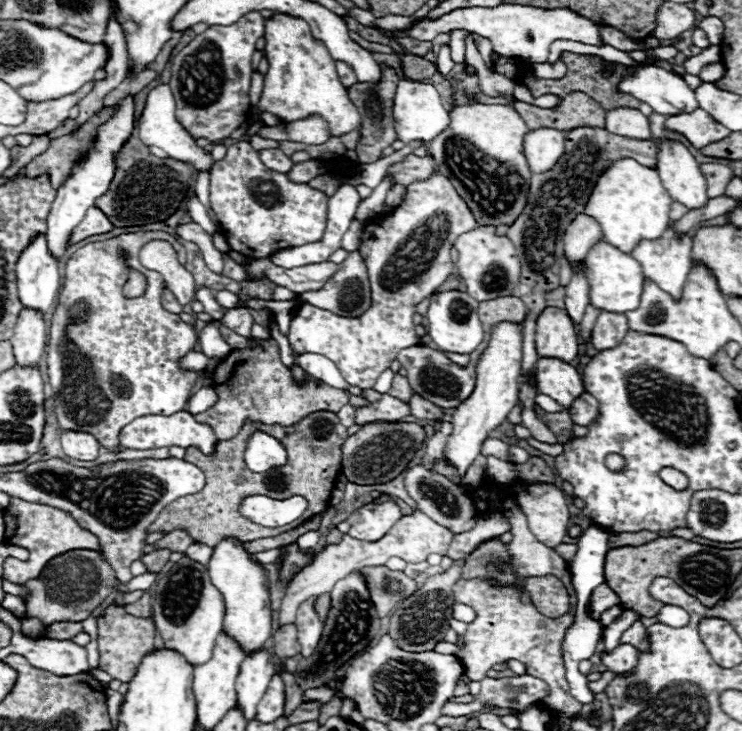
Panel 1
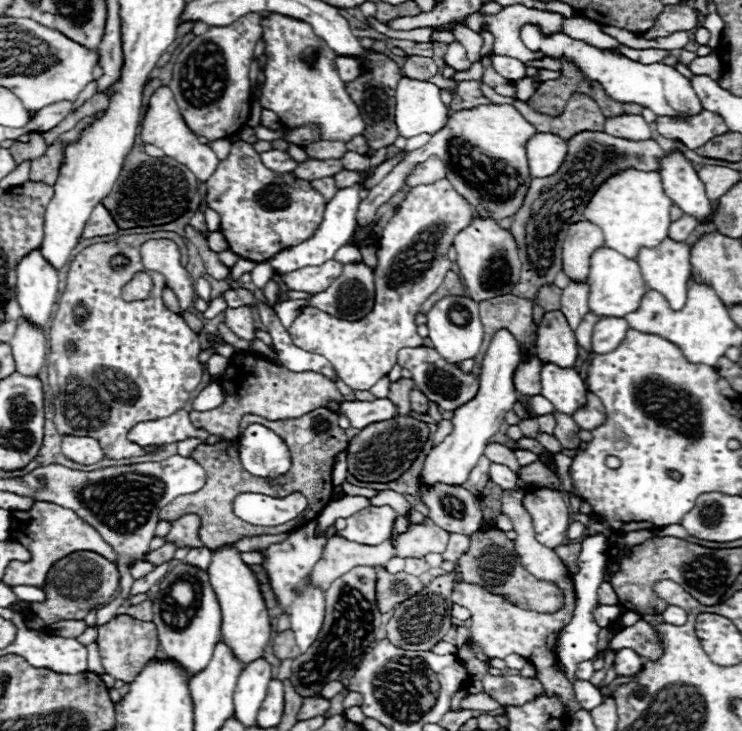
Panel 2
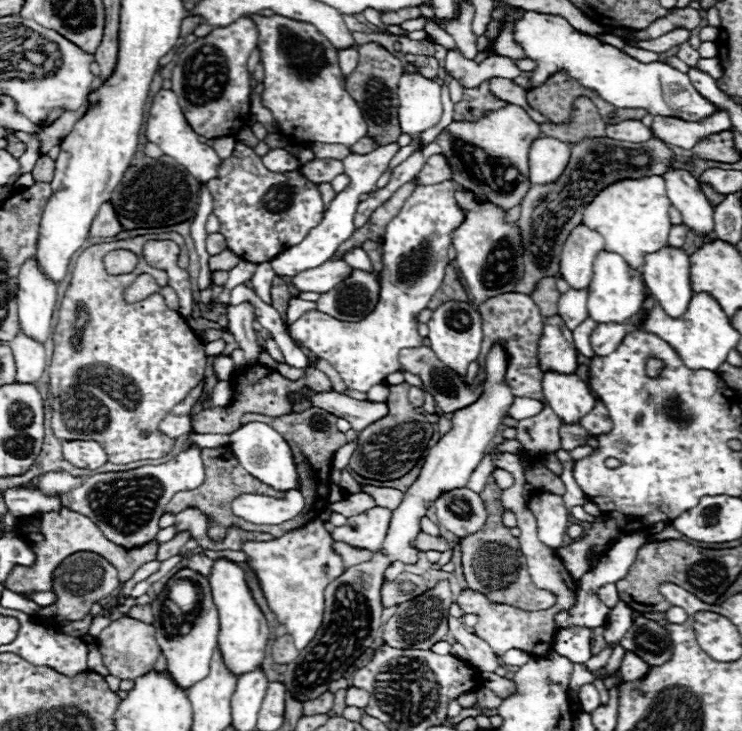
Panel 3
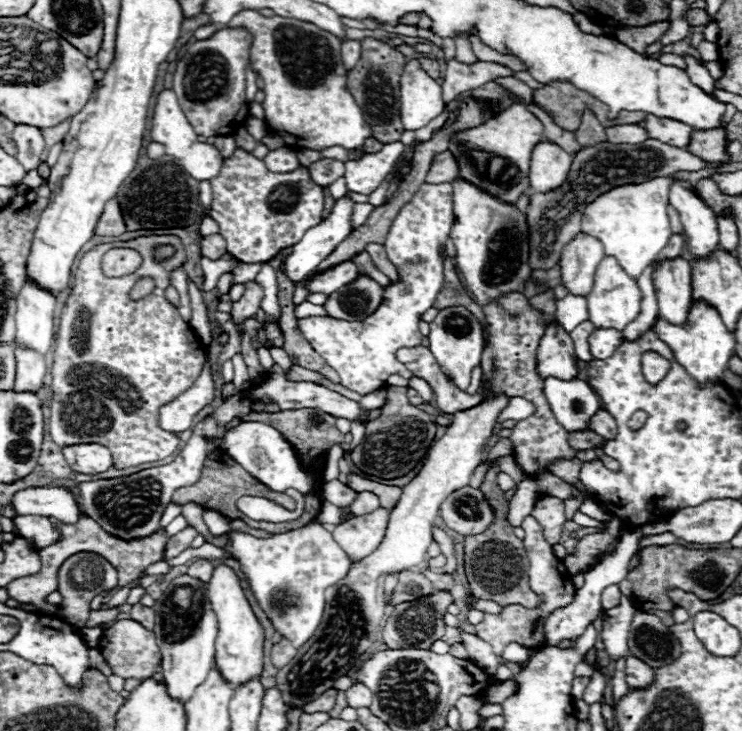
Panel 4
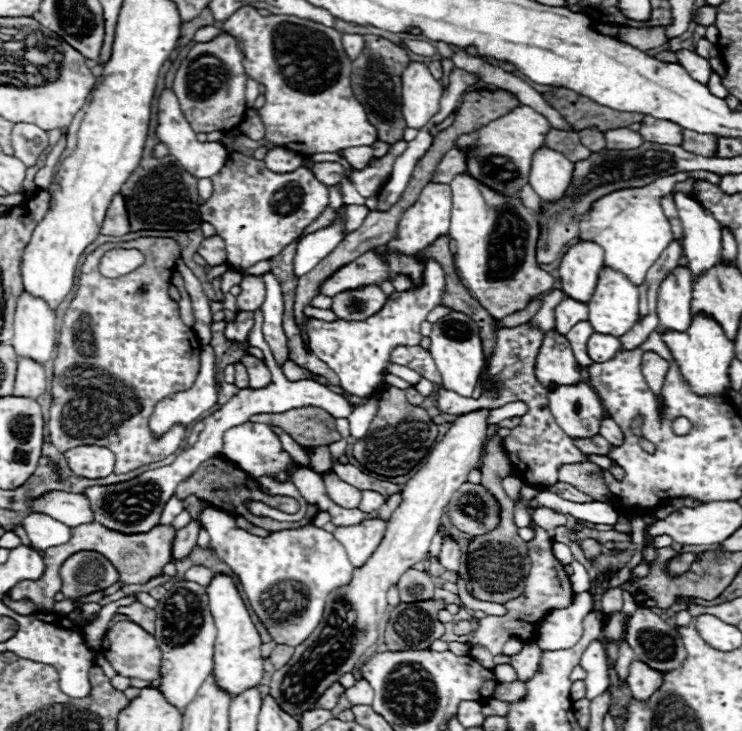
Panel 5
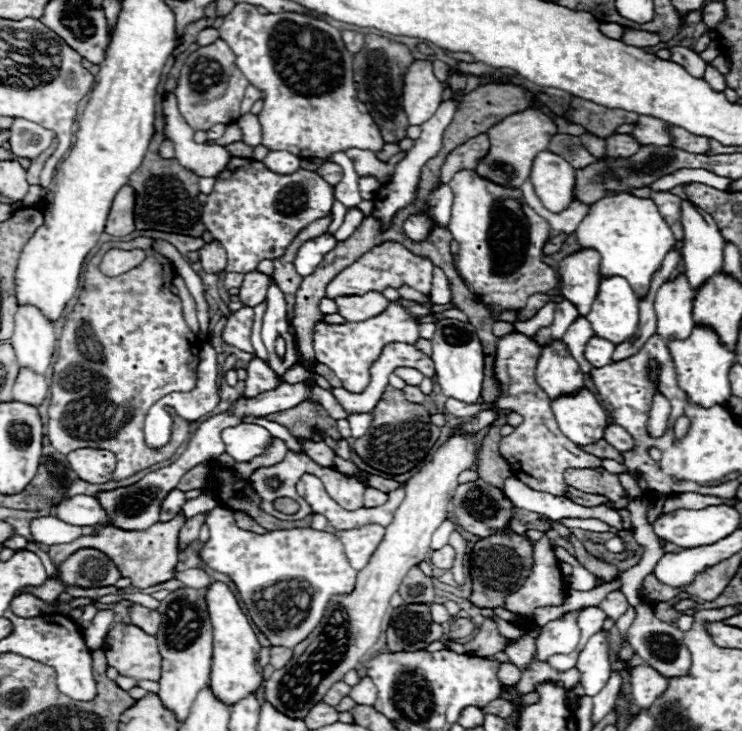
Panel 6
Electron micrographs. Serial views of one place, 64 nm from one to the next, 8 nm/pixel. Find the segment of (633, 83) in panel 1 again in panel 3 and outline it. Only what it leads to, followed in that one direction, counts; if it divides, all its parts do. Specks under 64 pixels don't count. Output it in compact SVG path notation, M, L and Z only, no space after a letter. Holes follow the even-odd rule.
M526 12L516 24L516 42L526 50L526 58L538 62L534 70L534 88L544 84L550 74L566 70L582 86L596 90L606 102L618 108L644 108L654 116L672 116L698 122L716 112L714 106L694 90L688 76L664 62L642 64L614 46L602 46L592 36L578 34L564 18L552 14Z

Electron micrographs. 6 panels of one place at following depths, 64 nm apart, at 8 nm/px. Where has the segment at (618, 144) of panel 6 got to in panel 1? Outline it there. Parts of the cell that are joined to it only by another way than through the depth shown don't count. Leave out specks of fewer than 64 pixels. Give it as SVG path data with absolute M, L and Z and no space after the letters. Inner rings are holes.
M616 108L606 114L606 126L608 132L634 138L634 140L650 140L650 126L648 118L636 110L636 108Z

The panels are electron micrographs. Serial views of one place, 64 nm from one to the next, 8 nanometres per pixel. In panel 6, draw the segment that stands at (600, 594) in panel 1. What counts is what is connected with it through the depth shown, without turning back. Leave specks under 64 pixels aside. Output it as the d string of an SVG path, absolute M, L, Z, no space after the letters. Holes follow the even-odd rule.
M614 590L600 602L600 608L606 612L606 616L618 620L628 610L628 602L620 590Z

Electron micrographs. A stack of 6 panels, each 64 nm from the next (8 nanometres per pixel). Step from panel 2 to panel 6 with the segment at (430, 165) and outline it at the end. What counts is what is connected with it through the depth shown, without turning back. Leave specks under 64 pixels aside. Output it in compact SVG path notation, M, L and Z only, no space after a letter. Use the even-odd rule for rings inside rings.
M484 134L470 138L468 142L464 142L462 146L454 148L448 158L442 164L440 170L440 180L444 184L448 184L456 172L460 170L474 170L474 166L478 164L478 158L484 156L484 152L488 150L488 138Z

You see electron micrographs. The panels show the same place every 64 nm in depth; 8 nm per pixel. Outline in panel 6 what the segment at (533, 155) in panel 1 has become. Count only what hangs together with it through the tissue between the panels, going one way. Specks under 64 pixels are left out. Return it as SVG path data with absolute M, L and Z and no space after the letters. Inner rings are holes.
M540 152L534 158L530 182L550 212L562 212L572 202L574 168L554 152Z

